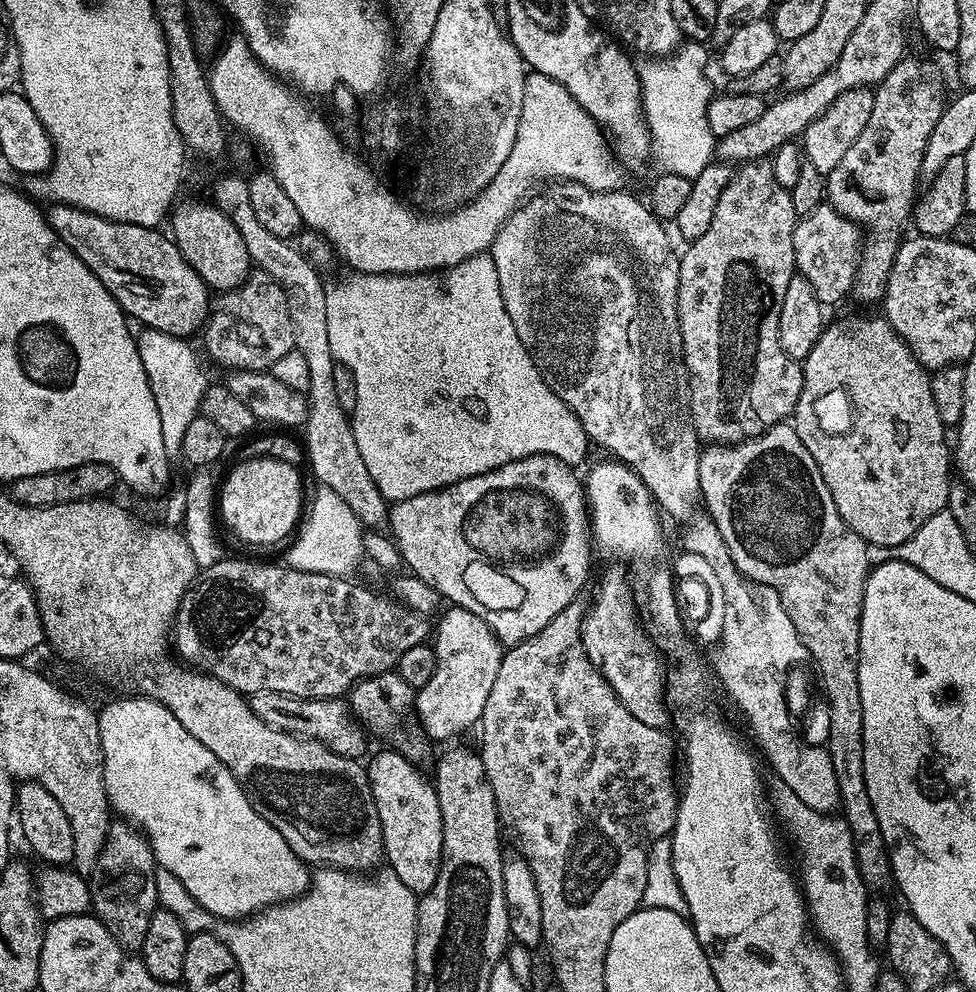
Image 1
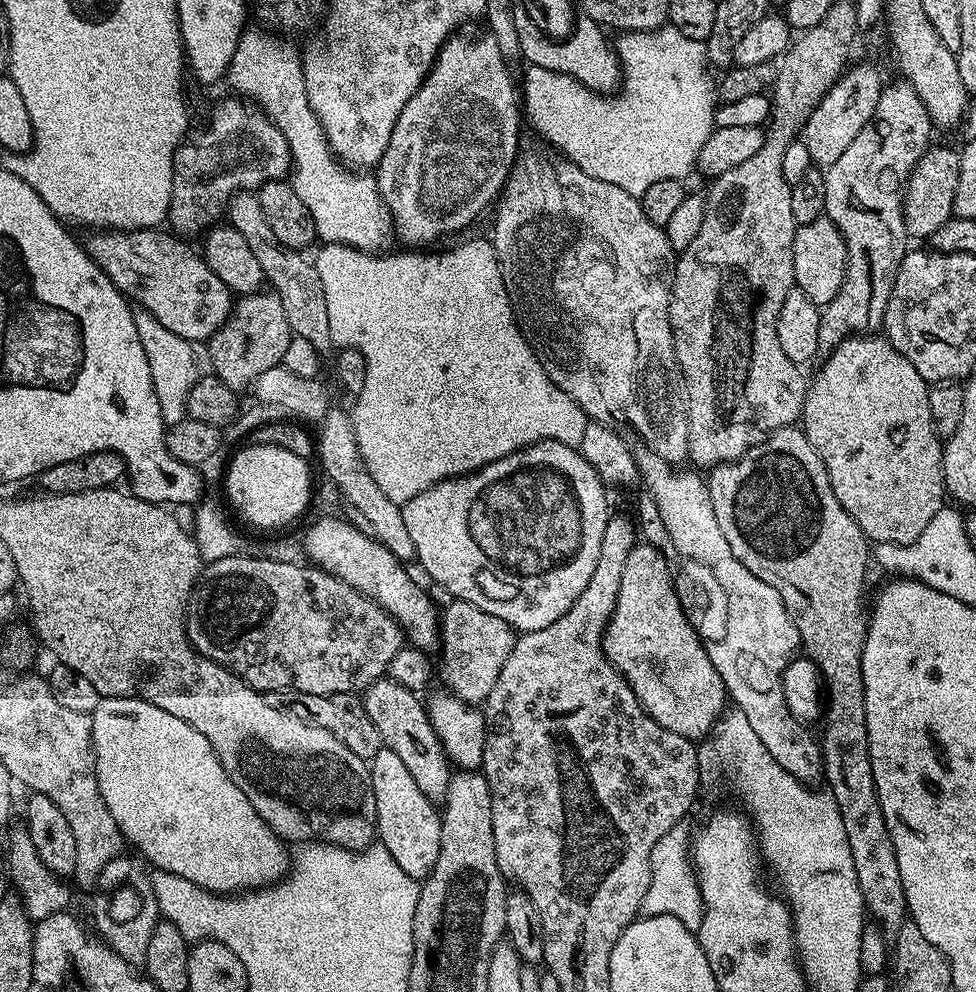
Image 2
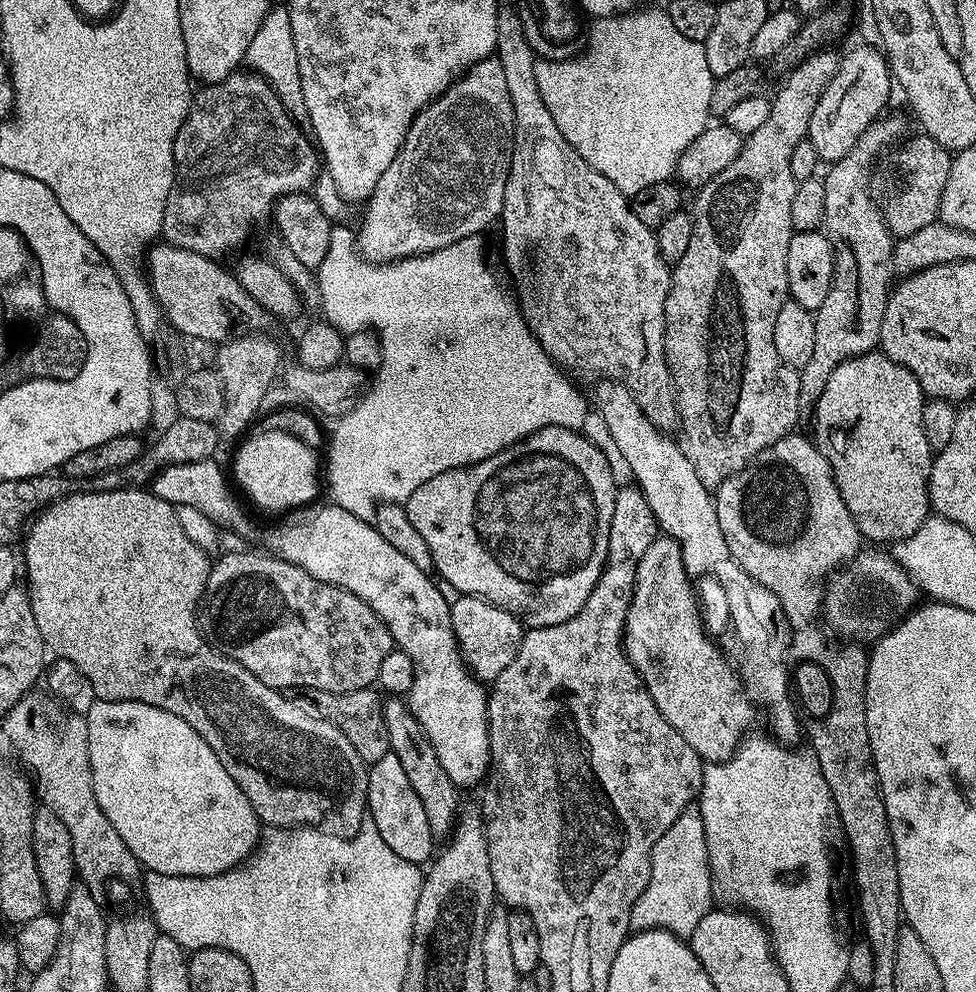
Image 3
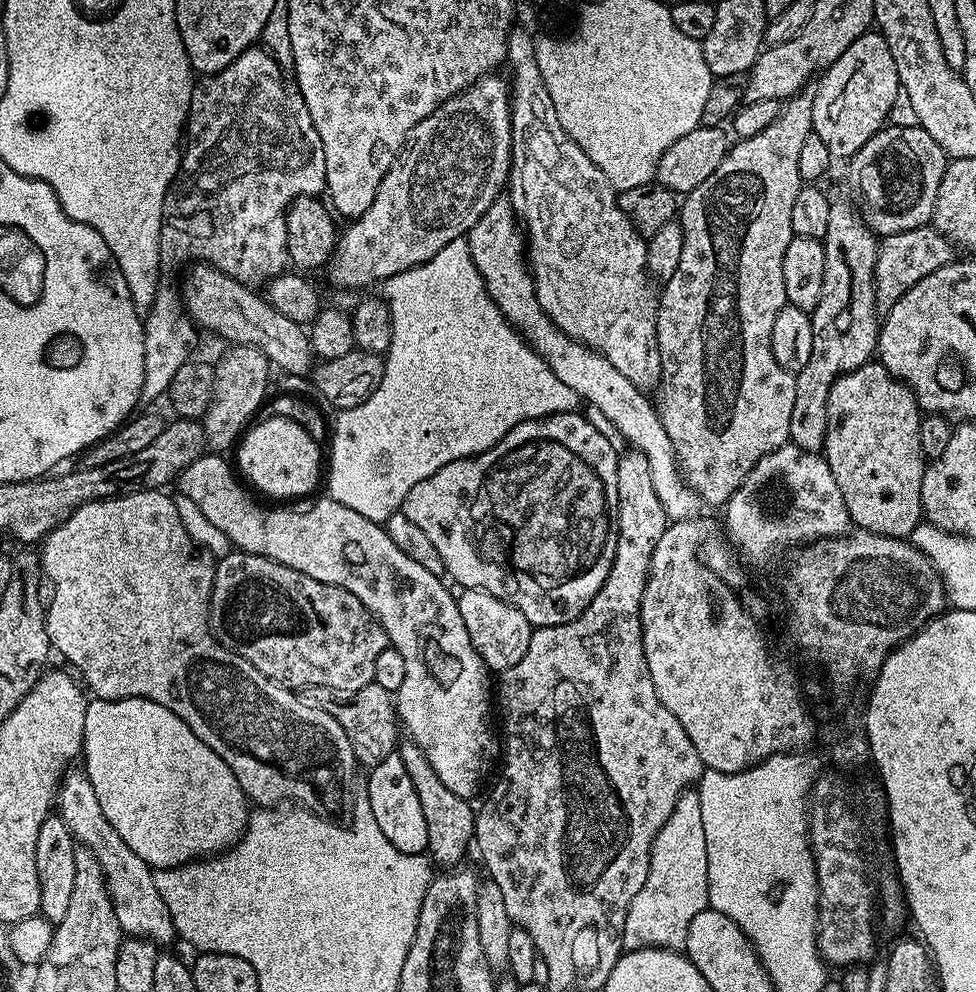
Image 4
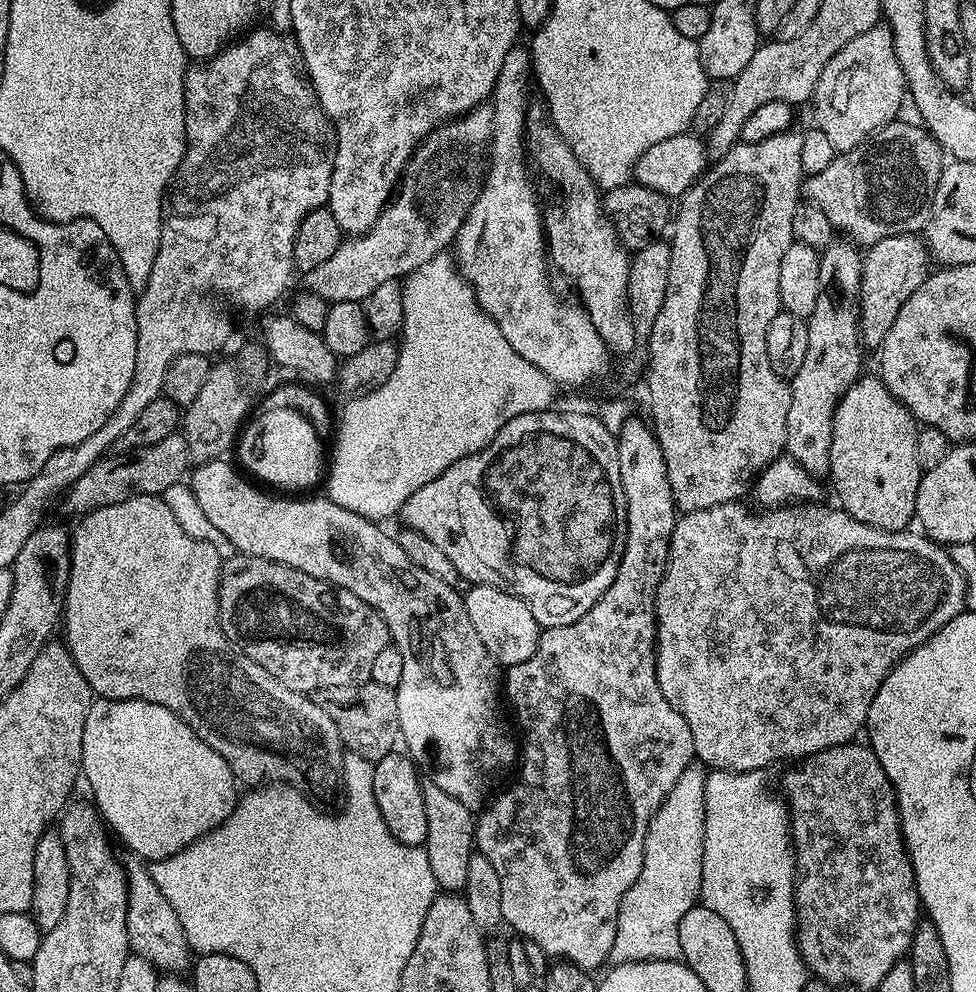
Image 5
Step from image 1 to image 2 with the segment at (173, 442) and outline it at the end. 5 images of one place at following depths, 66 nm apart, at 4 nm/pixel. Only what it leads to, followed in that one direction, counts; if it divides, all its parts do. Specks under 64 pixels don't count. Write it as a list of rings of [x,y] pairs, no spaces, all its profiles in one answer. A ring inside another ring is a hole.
[[[143,310],[133,311],[134,326],[138,330],[138,339],[142,342],[142,350],[146,350],[148,378],[154,386],[154,394],[158,394],[158,406],[162,410],[165,425],[171,426],[186,419],[186,398],[198,379],[196,372],[196,356],[192,353],[193,341],[178,338],[178,334],[166,330],[154,314]]]

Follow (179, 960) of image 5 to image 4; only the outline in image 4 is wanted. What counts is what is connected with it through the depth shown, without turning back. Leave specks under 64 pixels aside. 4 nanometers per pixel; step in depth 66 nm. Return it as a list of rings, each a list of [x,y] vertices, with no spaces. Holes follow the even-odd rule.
[[[69,770],[64,773],[64,779],[56,794],[55,807],[58,814],[70,826],[72,836],[77,845],[89,848],[98,858],[104,871],[104,880],[108,883],[108,893],[120,923],[121,933],[132,938],[151,941],[157,946],[168,944],[177,939],[176,927],[170,918],[170,910],[162,902],[158,888],[154,886],[153,869],[148,867],[126,842],[118,835],[118,830],[110,826],[106,814],[102,814],[102,806],[98,806],[98,797],[94,795],[94,786],[90,786],[90,778],[82,770]]]

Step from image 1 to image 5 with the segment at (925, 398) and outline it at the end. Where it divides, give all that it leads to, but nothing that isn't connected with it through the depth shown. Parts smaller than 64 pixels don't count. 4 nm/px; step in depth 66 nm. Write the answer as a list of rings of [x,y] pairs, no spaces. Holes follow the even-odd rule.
[[[861,375],[855,384],[851,384],[846,394],[840,398],[836,413],[834,414],[834,430],[830,442],[830,481],[836,487],[836,496],[839,507],[860,520],[863,524],[869,524],[875,528],[881,528],[887,532],[902,532],[913,523],[916,515],[916,497],[922,470],[918,466],[918,422],[886,390],[886,386],[880,381],[879,375]]]

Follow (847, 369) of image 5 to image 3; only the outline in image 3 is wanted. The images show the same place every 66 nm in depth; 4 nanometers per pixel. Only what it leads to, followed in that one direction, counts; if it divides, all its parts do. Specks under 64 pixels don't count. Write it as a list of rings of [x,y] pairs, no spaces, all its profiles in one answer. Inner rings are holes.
[[[881,115],[864,131],[862,138],[843,158],[835,161],[828,173],[822,176],[826,186],[826,210],[822,231],[832,243],[834,249],[834,278],[830,282],[830,294],[826,294],[826,302],[815,312],[814,322],[814,355],[806,366],[799,369],[801,405],[811,405],[822,394],[822,386],[826,386],[826,378],[834,374],[834,370],[842,362],[852,356],[860,356],[863,352],[873,351],[879,345],[882,330],[882,314],[886,310],[886,302],[894,287],[894,269],[892,266],[892,250],[894,237],[888,223],[884,220],[881,205],[872,197],[868,187],[872,184],[872,163],[876,155],[883,150],[884,144],[895,145],[905,139],[904,120],[900,116]]]

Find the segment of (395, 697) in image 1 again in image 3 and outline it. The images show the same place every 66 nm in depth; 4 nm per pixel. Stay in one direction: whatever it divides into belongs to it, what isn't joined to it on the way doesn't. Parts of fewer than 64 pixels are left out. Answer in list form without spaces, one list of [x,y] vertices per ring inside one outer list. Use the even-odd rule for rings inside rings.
[[[388,698],[383,701],[383,705],[389,749],[398,758],[398,762],[402,762],[402,767],[406,769],[406,778],[410,778],[410,786],[414,786],[418,798],[422,798],[422,806],[426,806],[426,818],[430,821],[433,837],[447,837],[452,831],[457,811],[462,804],[458,786],[452,781],[450,774],[442,770],[438,754],[434,746],[430,746],[430,738],[426,738],[426,730],[422,730],[418,718],[414,718],[407,703],[400,698]]]

